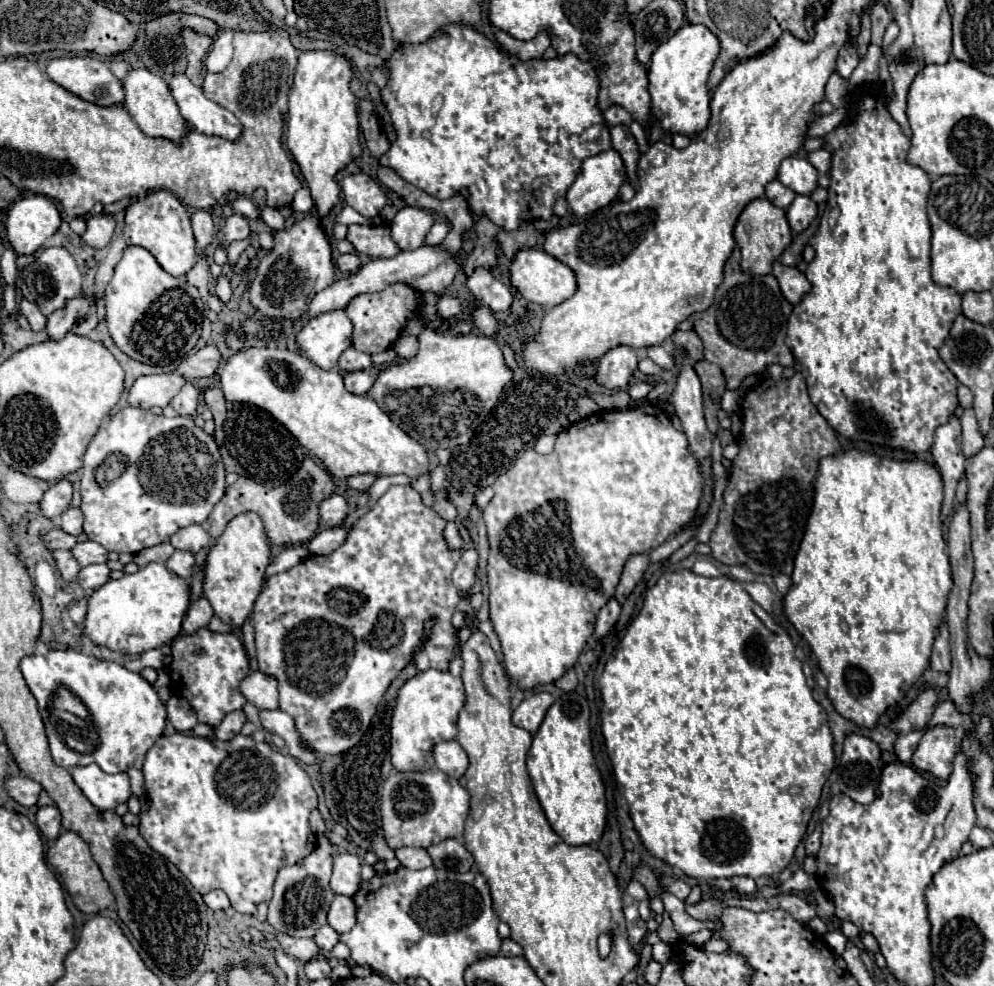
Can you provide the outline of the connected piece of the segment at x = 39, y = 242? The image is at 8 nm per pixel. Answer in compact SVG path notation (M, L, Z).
M33 194L19 198L7 210L5 232L17 254L33 254L57 232L61 214L47 196Z

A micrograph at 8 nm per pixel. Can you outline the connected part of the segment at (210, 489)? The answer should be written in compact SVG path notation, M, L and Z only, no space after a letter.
M127 406L123 410L119 410L107 424L103 424L97 432L97 436L93 438L93 442L89 444L87 452L85 452L85 464L83 464L83 472L81 472L81 510L85 514L85 524L83 530L89 536L89 540L95 540L99 544L103 544L107 550L115 550L115 552L131 552L137 554L143 548L151 548L157 546L161 542L167 542L179 528L189 526L193 522L201 524L207 520L209 512L215 508L215 504L225 496L225 466L223 466L223 456L213 440L213 436L209 436L203 428L197 428L195 422L191 418L185 416L175 416L175 418L167 418L163 414L153 414L151 410L143 410L143 408L133 408Z

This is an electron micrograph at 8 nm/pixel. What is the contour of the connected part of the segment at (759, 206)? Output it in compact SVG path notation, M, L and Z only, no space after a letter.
M757 198L747 204L735 224L735 242L741 248L741 268L747 274L769 274L773 270L773 262L791 246L793 232L787 222L785 210L773 206L767 198Z

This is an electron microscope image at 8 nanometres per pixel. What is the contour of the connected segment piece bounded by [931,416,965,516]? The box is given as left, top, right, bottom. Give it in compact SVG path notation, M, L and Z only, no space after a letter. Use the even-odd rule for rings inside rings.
M953 416L945 426L935 430L935 442L931 448L933 464L943 478L943 506L941 514L953 512L953 500L959 478L965 474L965 456L961 452L961 426Z

